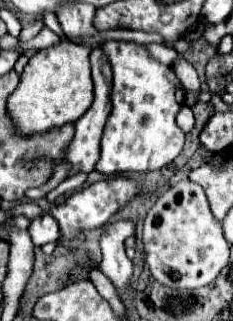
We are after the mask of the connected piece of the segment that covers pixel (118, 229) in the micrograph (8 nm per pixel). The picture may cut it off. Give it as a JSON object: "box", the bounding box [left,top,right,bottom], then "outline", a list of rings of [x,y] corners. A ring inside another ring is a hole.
{"box":[98,219,136,295],"outline":[[[130,219],[116,221],[104,227],[104,235],[100,239],[102,247],[102,261],[98,269],[112,281],[112,285],[118,289],[120,295],[126,295],[132,287],[132,273],[134,265],[126,257],[124,251],[124,239],[136,233],[136,225]]]}

